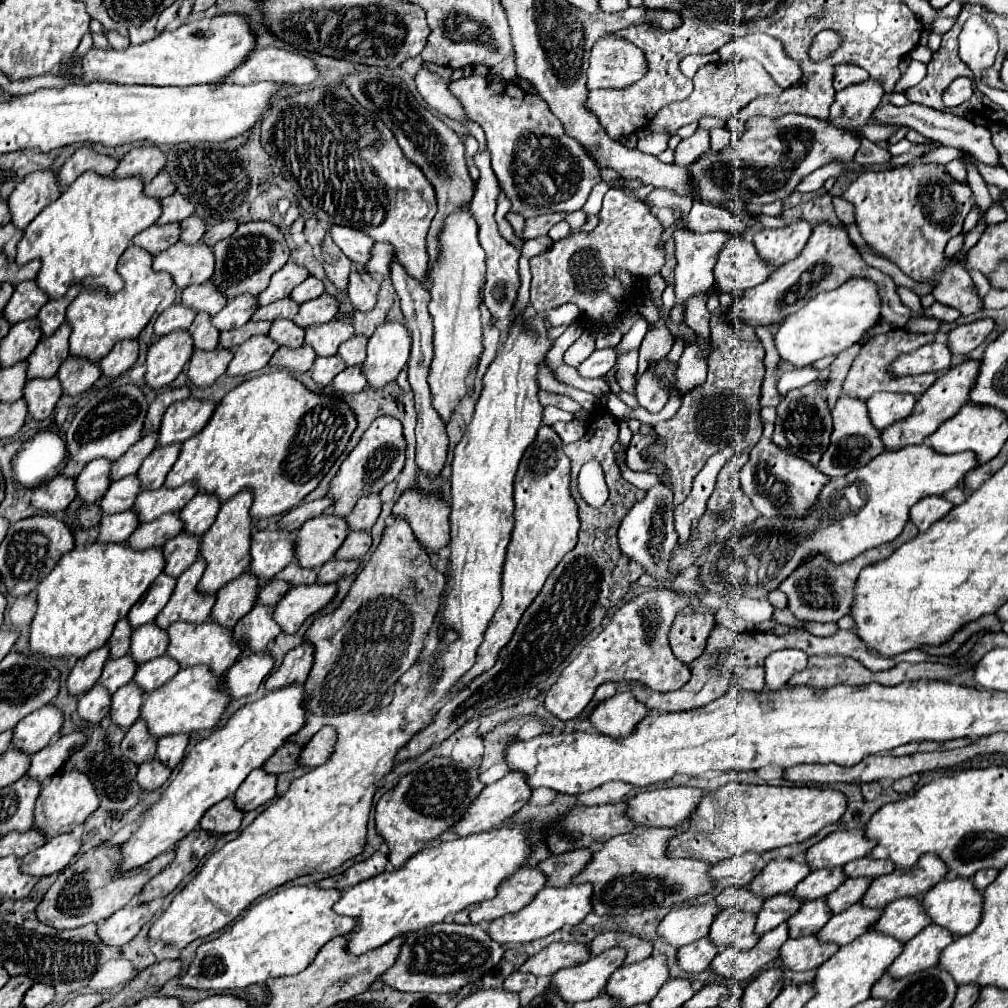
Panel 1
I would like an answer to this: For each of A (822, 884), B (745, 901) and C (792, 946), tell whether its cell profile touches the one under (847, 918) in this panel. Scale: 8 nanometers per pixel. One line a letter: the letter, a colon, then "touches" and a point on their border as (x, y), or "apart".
A: apart
B: apart
C: touches (826, 942)

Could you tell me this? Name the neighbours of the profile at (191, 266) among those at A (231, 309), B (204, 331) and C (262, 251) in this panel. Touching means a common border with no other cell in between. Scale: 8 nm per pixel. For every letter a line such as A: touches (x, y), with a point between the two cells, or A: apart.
A: apart
B: apart
C: touches (214, 263)

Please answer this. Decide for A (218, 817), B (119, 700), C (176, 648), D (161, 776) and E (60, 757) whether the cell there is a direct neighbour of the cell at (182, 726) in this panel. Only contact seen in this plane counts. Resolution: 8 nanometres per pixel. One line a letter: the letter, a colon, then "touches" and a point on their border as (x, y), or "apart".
A: apart
B: touches (140, 705)
C: touches (205, 667)
D: apart
E: apart

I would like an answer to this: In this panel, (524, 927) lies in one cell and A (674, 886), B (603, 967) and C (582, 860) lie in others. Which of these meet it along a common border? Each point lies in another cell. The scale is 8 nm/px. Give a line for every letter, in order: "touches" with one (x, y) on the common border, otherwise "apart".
A: touches (592, 891)
B: apart
C: touches (559, 886)

